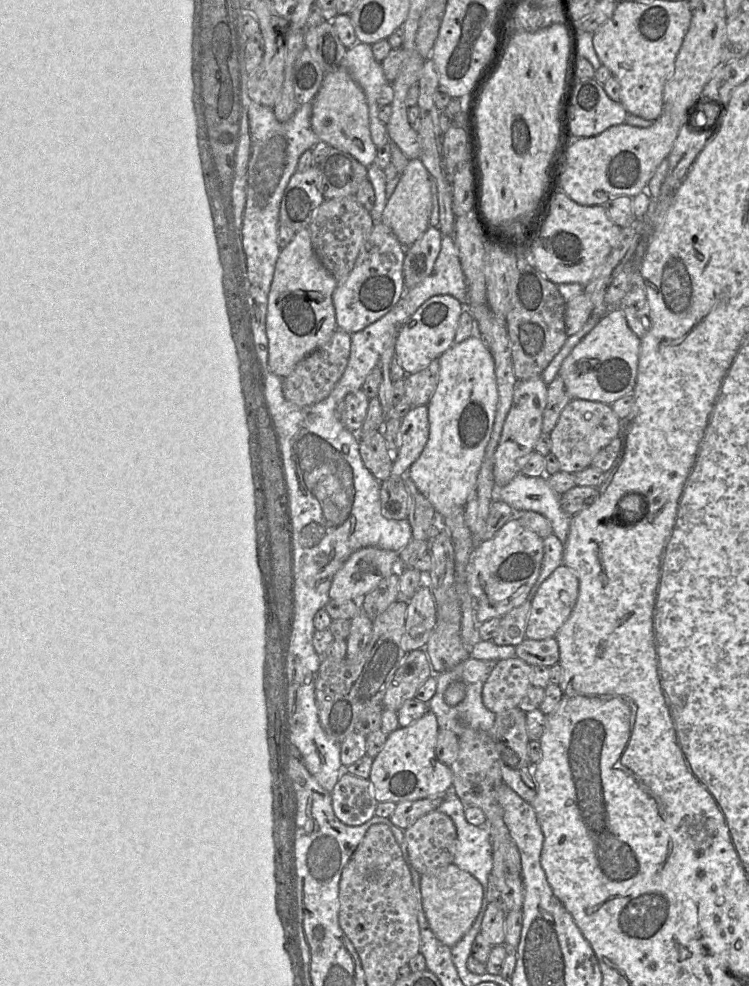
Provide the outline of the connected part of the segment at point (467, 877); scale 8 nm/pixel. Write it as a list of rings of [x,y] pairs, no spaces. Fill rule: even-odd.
[[[450,864],[436,873],[421,875],[420,886],[423,909],[431,930],[444,945],[452,948],[471,929],[481,910],[484,890],[480,882],[467,871]]]

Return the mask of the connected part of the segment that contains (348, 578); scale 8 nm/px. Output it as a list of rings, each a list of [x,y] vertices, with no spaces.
[[[375,546],[361,548],[349,556],[333,577],[330,599],[360,601],[398,566],[399,552]]]

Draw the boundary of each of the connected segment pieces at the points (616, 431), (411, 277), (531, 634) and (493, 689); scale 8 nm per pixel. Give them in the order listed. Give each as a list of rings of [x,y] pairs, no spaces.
[[[571,399],[562,410],[556,426],[550,433],[551,453],[557,458],[560,471],[575,474],[589,467],[600,450],[619,437],[622,432],[623,421],[618,418],[610,405]]]
[[[437,227],[427,230],[412,244],[405,247],[403,282],[405,290],[411,290],[433,271],[441,250],[442,233]]]
[[[567,565],[559,566],[540,586],[532,600],[526,639],[556,637],[573,612],[579,596],[579,580]]]
[[[518,657],[497,661],[482,689],[487,709],[498,715],[518,707],[532,686],[532,668]]]

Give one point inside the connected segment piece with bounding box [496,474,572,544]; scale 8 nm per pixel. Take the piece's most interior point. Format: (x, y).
(524, 493)

